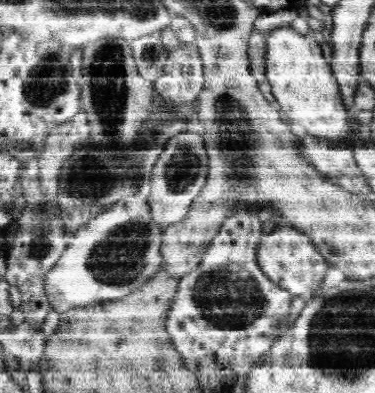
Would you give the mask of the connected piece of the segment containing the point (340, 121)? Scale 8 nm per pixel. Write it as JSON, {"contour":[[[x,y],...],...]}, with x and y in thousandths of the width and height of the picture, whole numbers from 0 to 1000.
{"contour":[[[773,66],[725,74],[709,94],[709,196],[725,214],[723,234],[731,239],[733,262],[752,272],[752,282],[784,308],[789,328],[827,346],[859,349],[885,364],[907,364],[912,354],[933,349],[949,326],[947,300],[931,293],[931,277],[917,265],[917,242],[901,216],[899,198],[888,193],[883,165],[864,148],[864,135],[829,84],[800,87]]]}

